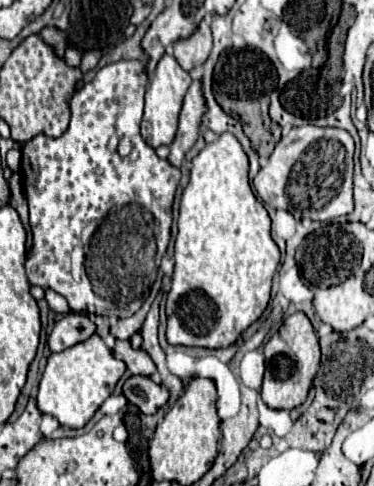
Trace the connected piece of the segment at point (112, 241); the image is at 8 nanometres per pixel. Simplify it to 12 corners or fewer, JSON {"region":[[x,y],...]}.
{"region":[[143,61],[99,69],[23,145],[31,285],[131,317],[181,171],[141,139]]}

